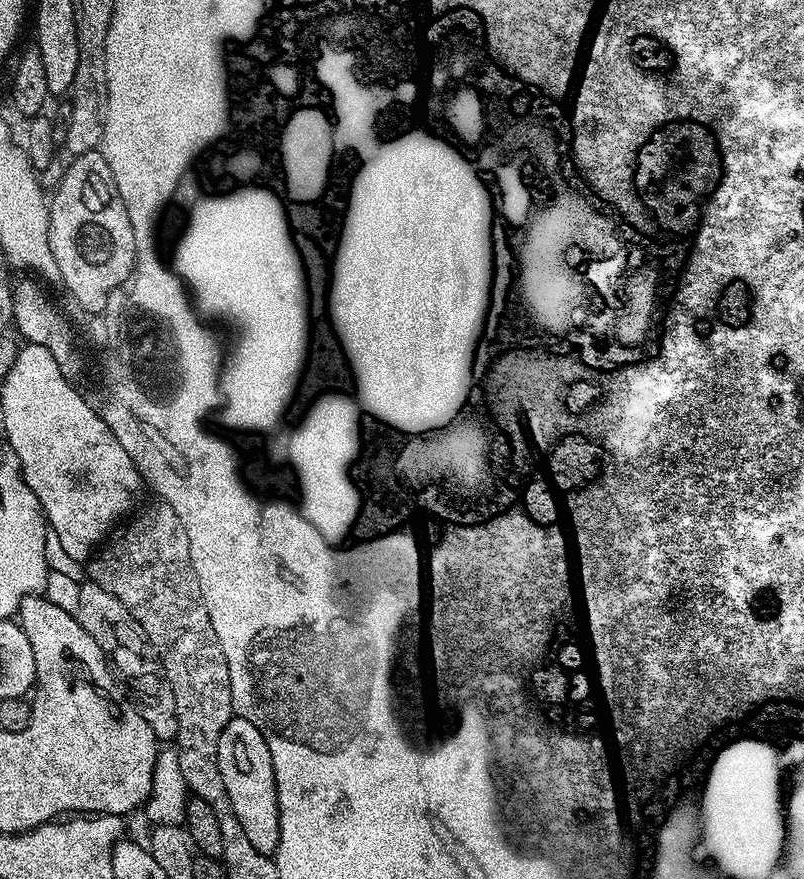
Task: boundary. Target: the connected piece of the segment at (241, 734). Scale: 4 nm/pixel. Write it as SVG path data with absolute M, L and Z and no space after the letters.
M237 715L226 722L222 738L218 738L218 774L222 774L230 806L234 806L234 814L238 814L238 822L242 822L242 831L254 850L264 856L275 857L280 837L278 790L270 746L266 746L264 731L257 724Z

